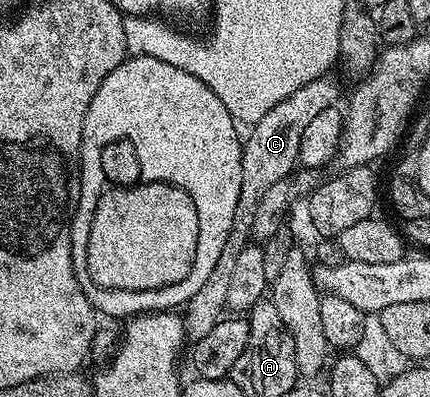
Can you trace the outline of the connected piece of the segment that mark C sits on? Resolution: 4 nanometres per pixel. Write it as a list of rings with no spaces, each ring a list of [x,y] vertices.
[[[332,76],[315,78],[310,84],[302,84],[298,92],[290,92],[282,104],[274,104],[262,120],[258,120],[251,127],[252,130],[243,139],[242,145],[242,192],[238,192],[238,208],[234,208],[234,224],[230,224],[230,236],[226,236],[226,244],[218,264],[214,264],[206,284],[194,292],[194,296],[187,302],[182,317],[189,339],[195,340],[206,336],[210,328],[220,321],[226,310],[226,291],[234,273],[234,260],[242,253],[242,248],[250,245],[250,235],[254,224],[254,215],[257,213],[259,201],[266,195],[278,180],[282,180],[297,169],[300,160],[300,137],[306,132],[310,120],[318,116],[318,112],[335,107],[340,98],[340,86]]]

